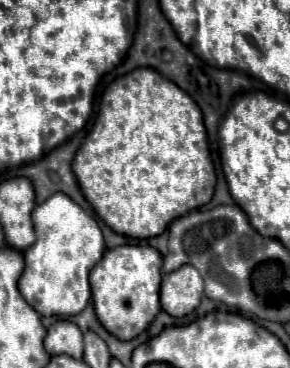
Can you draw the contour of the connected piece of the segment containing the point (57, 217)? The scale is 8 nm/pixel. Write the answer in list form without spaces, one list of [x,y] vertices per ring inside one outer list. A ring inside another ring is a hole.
[[[55,193],[45,203],[37,205],[31,219],[37,239],[27,251],[23,251],[25,271],[19,279],[19,291],[39,315],[73,317],[91,301],[89,271],[103,257],[103,233],[97,221],[65,193]]]

